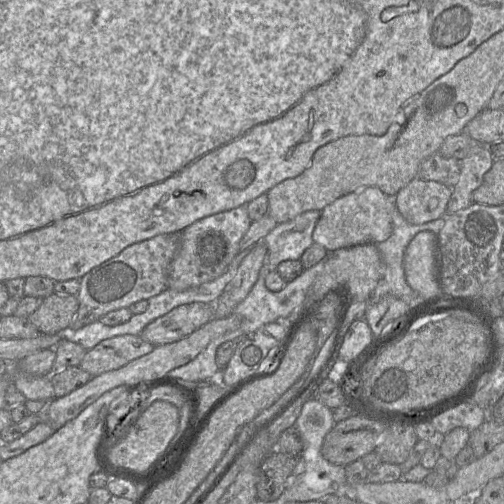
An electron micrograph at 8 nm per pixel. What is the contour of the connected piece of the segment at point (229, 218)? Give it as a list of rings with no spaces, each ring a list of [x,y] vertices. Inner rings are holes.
[[[246,206],[202,218],[181,231],[178,252],[170,264],[168,288],[182,291],[221,276],[240,252],[240,241],[251,225]]]

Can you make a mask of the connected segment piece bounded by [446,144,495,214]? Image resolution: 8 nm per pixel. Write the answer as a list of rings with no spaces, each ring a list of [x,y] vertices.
[[[482,144],[472,149],[463,159],[458,159],[460,176],[452,188],[446,214],[454,214],[473,203],[472,194],[482,184],[484,175],[492,167],[494,159],[488,145]]]

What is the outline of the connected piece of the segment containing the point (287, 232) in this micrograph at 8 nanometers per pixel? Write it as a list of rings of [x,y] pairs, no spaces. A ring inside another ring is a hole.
[[[311,210],[288,222],[277,224],[259,242],[267,248],[269,270],[275,270],[286,260],[300,260],[304,251],[314,243],[312,234],[320,214],[319,210]]]

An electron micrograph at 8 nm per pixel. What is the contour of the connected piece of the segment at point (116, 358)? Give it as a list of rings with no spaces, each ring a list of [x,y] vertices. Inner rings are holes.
[[[140,335],[114,336],[87,350],[79,366],[92,377],[98,376],[150,353],[154,347]]]

